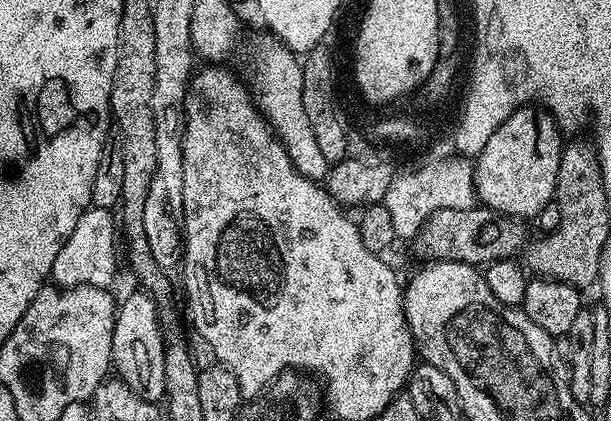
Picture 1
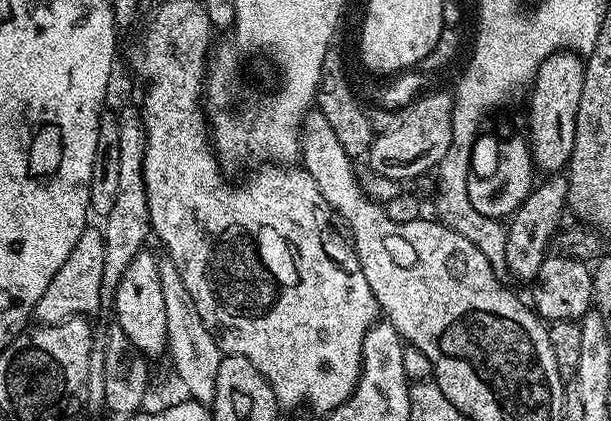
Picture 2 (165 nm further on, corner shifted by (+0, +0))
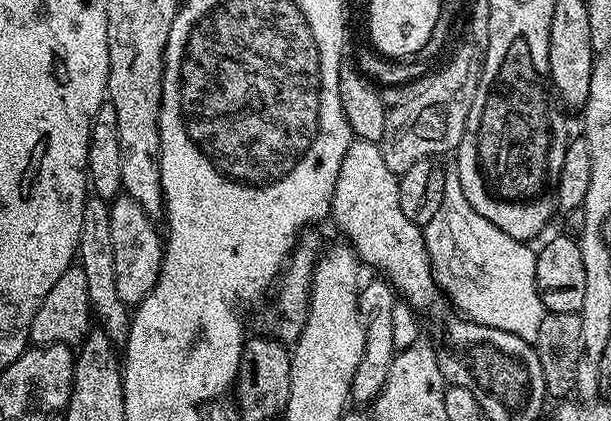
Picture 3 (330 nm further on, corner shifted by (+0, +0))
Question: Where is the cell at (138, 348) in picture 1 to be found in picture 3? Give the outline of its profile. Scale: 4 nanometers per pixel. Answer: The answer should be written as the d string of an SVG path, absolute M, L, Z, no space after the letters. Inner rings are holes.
M121 194L110 204L110 238L114 238L114 286L118 290L118 298L129 306L141 304L154 290L160 280L160 264L164 261L164 245L162 236L156 233L153 219L142 210L139 202L126 194Z

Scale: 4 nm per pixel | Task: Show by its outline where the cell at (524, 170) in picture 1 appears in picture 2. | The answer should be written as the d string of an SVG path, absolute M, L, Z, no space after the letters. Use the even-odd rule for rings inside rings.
M555 52L542 62L536 71L536 79L531 81L532 97L528 100L528 132L526 139L532 149L532 162L541 173L556 174L567 165L574 146L574 126L578 118L578 102L582 98L582 78L584 77L584 60L575 53Z

